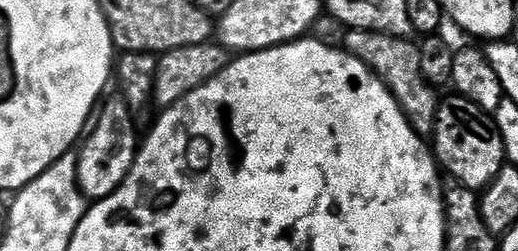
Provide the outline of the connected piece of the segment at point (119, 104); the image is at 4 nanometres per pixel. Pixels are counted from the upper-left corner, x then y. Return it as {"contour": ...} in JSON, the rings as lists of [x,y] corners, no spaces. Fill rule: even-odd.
{"contour":[[[116,95],[112,101],[104,100],[98,110],[97,127],[86,134],[82,142],[83,150],[78,150],[77,177],[79,190],[92,202],[113,195],[125,183],[133,167],[135,157],[139,154],[140,134],[131,117],[131,109],[122,96]]]}

